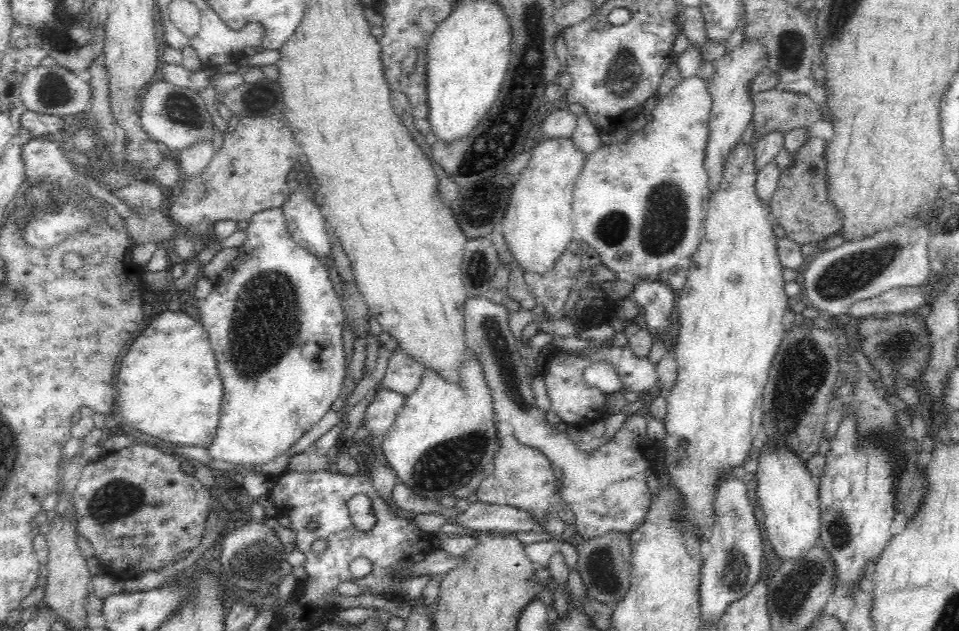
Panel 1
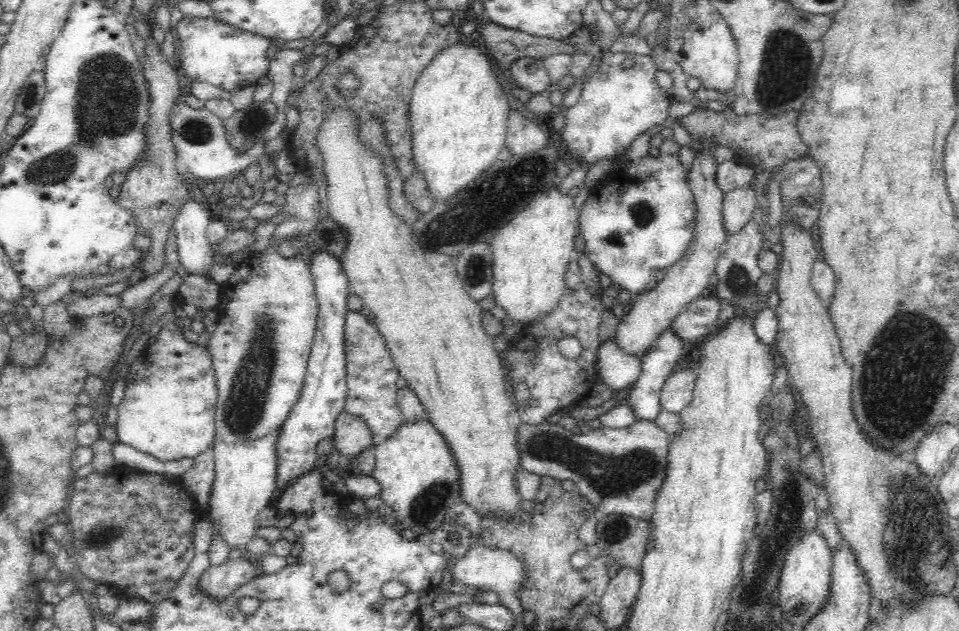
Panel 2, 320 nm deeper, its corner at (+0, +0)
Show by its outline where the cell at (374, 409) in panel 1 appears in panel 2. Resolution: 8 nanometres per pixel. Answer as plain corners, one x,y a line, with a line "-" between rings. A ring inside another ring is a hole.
346,411
336,417
335,434
332,437
334,449
344,457
358,457
364,448
373,446
370,429
366,427
364,419

